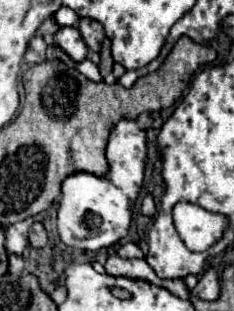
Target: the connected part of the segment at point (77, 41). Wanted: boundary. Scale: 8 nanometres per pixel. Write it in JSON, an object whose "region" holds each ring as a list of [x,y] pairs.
{"region":[[[61,27],[55,35],[55,45],[59,45],[75,63],[87,59],[87,45],[81,39],[81,33],[75,27]]]}

